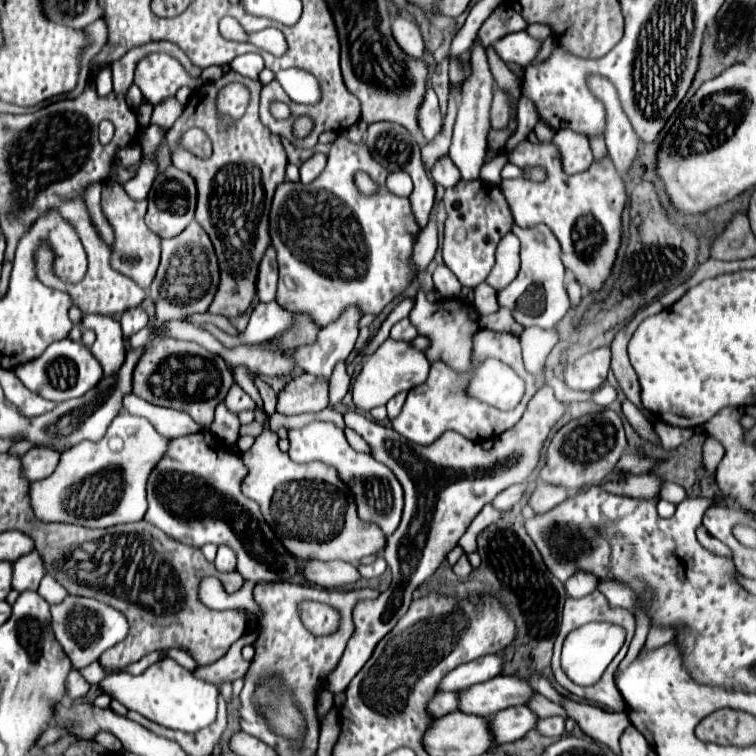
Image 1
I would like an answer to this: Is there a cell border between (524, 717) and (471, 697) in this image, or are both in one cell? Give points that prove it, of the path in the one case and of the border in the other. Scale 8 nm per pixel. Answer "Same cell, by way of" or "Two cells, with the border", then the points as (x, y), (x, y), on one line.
Two cells, with the border (487, 719), (491, 718), (492, 716), (495, 716), (496, 712), (500, 712), (500, 710), (505, 710), (506, 708), (511, 708), (512, 706), (527, 705)

